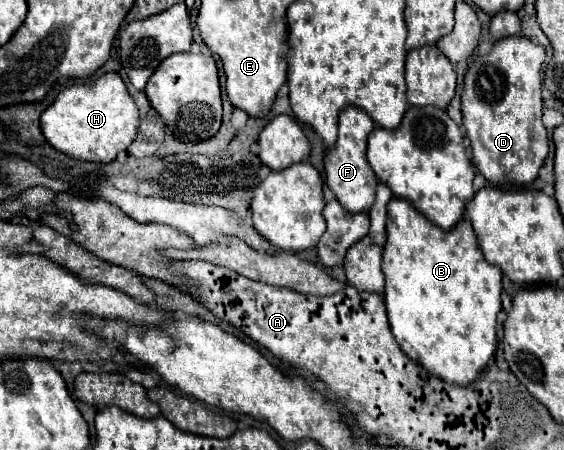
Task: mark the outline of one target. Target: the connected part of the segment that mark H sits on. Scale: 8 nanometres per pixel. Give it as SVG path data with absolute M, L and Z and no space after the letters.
M106 72L90 84L64 88L40 118L40 128L56 150L88 162L112 162L120 150L126 150L134 142L138 126L140 112L116 72Z

